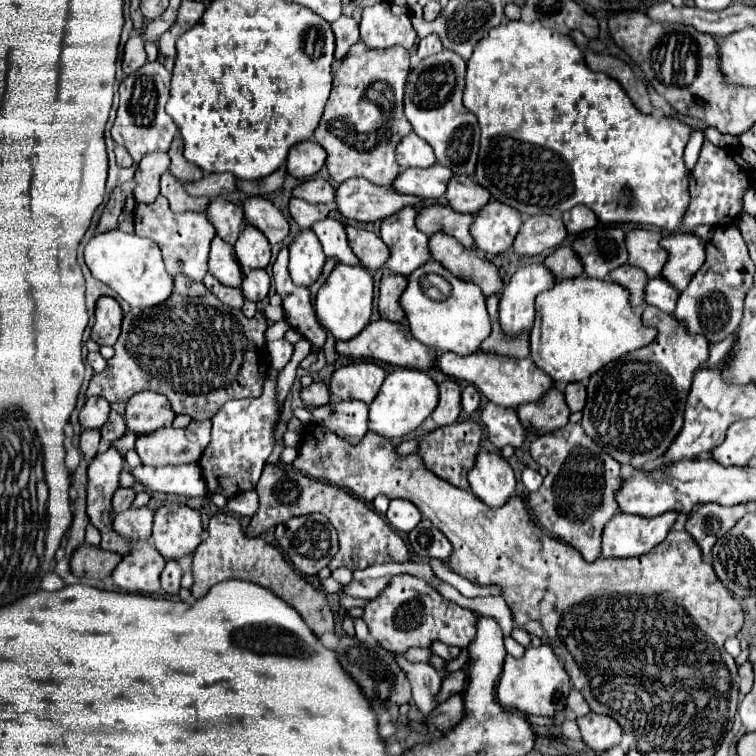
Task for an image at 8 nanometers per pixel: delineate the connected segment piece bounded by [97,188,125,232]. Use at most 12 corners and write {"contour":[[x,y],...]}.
{"contour":[[115,188],[103,208],[97,230],[117,228],[125,194]]}

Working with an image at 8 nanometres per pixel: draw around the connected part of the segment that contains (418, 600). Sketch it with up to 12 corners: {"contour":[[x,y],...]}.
{"contour":[[399,574],[363,612],[369,634],[403,654],[441,640],[465,648],[479,612]]}

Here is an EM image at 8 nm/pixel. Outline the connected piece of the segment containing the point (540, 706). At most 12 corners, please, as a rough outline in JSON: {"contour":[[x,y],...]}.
{"contour":[[547,644],[505,656],[501,706],[555,716],[569,676]]}

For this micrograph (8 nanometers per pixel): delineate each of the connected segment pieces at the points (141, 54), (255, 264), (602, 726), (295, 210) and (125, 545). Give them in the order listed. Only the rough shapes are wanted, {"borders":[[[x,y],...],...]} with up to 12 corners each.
{"borders":[[[135,32],[123,50],[123,72],[137,72],[147,62],[145,40]],[[249,224],[235,242],[245,270],[265,268],[269,240]],[[589,712],[577,718],[583,742],[595,752],[621,742],[611,716]],[[291,198],[289,212],[301,230],[329,214],[325,204]],[[109,448],[89,464],[87,516],[101,548],[129,552],[111,528],[123,456]]]}

